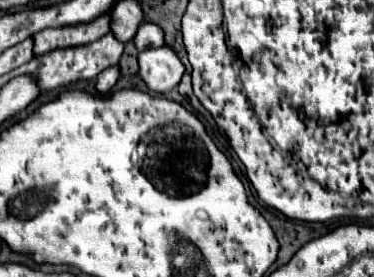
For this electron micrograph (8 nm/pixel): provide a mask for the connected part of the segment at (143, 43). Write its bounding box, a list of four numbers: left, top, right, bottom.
[134,22,164,52]

